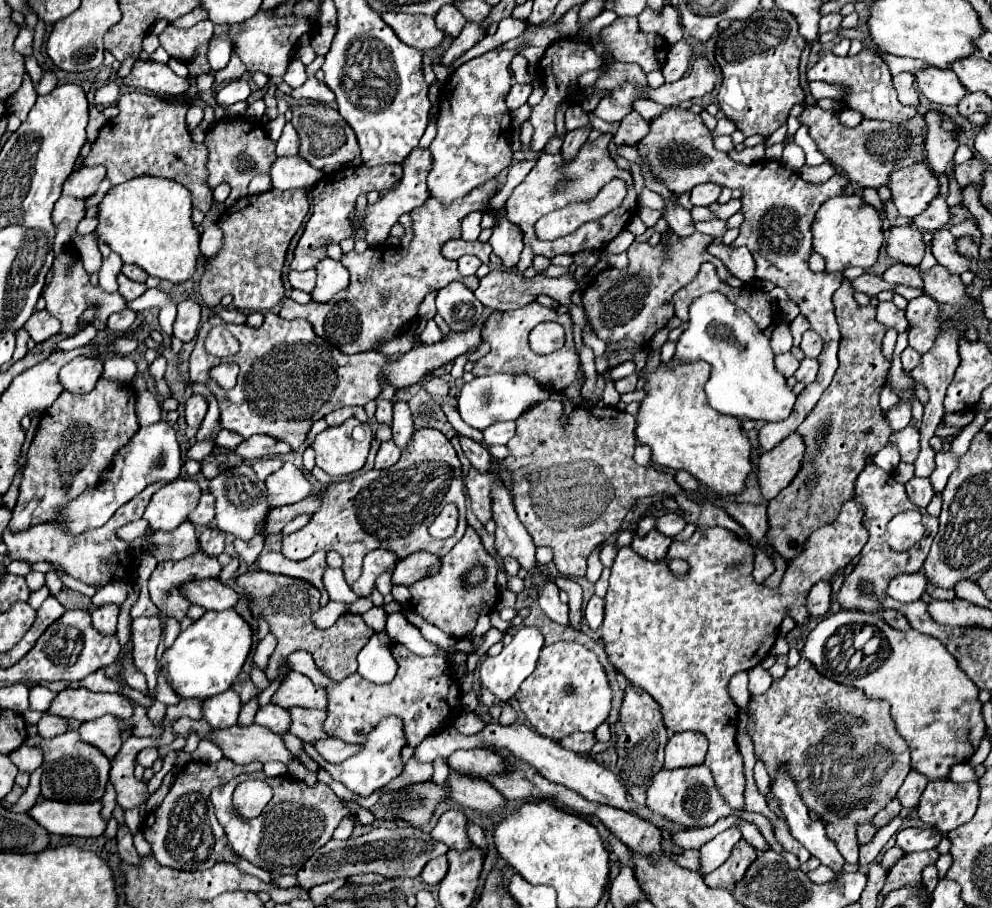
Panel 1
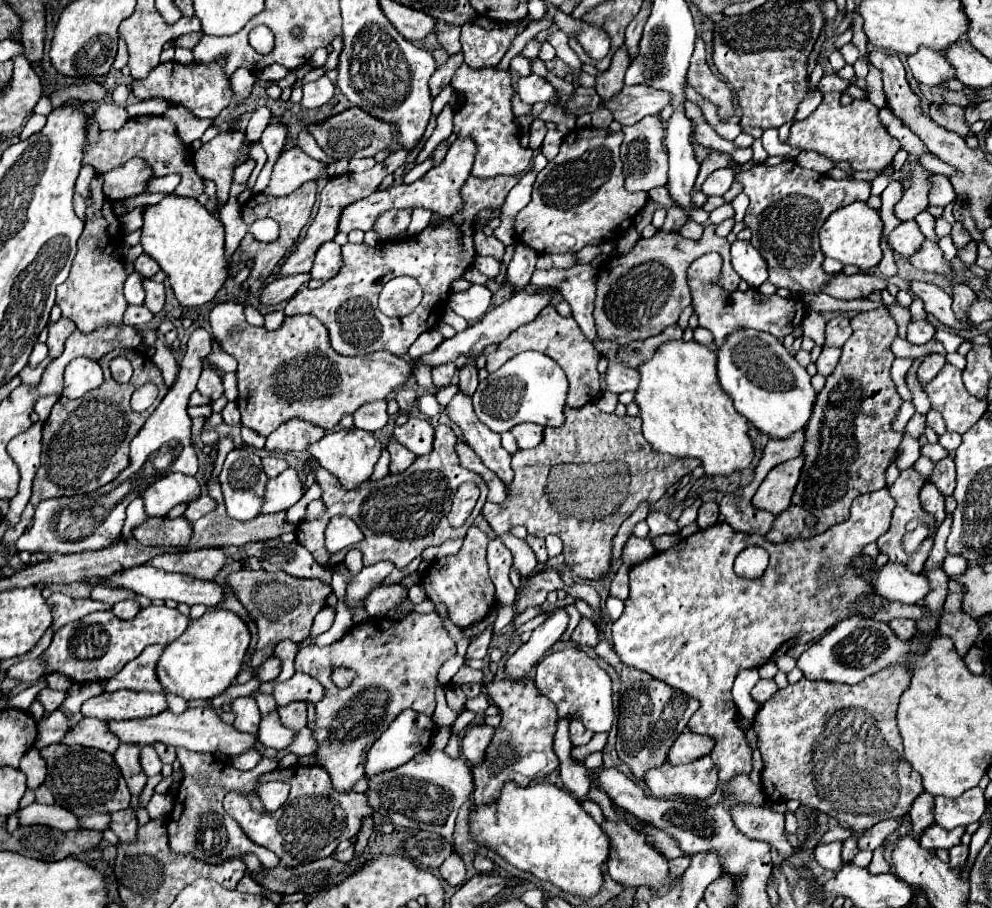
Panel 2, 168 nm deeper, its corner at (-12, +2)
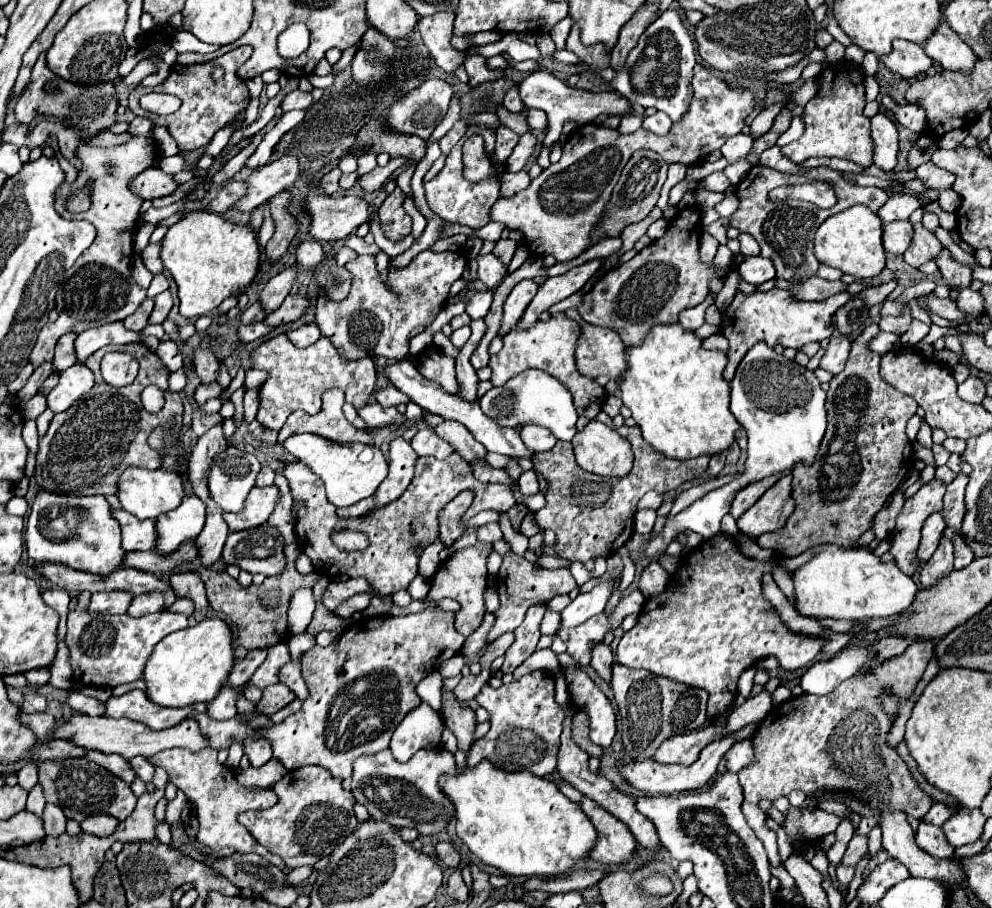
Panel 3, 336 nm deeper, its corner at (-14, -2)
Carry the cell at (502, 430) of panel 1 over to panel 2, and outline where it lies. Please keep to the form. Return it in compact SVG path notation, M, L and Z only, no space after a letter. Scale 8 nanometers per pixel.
M520 423L512 429L512 435L516 437L520 449L532 449L542 441L542 429L544 427L536 423Z

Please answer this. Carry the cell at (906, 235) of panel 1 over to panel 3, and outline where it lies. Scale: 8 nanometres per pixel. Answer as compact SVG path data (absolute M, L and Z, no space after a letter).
M892 221L882 227L884 249L894 255L902 255L912 241L912 223L910 221Z

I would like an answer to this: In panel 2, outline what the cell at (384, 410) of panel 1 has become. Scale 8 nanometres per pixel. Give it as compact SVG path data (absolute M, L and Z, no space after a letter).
M408 417L404 425L394 427L394 437L408 447L416 455L426 455L432 451L432 439L434 439L434 429L426 419L420 417Z

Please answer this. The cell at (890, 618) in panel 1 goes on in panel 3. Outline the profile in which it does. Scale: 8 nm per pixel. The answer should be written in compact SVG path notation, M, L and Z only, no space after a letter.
M890 635L890 637L880 639L880 641L878 641L878 647L876 647L876 649L878 649L878 663L884 663L884 661L888 661L888 659L892 659L892 657L902 655L908 645L910 645L910 643L908 643L906 639L900 639L900 637L896 637L896 635Z

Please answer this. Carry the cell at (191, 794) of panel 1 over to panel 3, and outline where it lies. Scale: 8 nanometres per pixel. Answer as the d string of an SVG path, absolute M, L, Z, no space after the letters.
M206 747L202 751L196 751L196 753L194 751L186 751L186 749L162 751L158 755L152 755L150 757L150 763L154 767L166 769L170 781L180 791L184 791L184 795L188 797L188 801L196 807L198 821L200 821L198 841L204 843L206 847L210 847L210 851L220 851L224 847L234 847L240 853L258 853L266 861L270 861L276 867L282 867L284 869L284 861L278 855L272 855L260 843L256 843L256 839L250 835L250 831L246 831L246 827L242 827L238 823L238 819L236 819L236 815L240 815L246 809L270 809L272 805L276 805L278 803L278 797L274 795L274 791L246 789L246 787L242 787L236 781L234 773L226 765L220 765L216 761L216 751L210 749L210 747Z

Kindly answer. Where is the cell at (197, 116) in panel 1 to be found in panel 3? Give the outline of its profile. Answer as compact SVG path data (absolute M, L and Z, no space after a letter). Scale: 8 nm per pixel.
M164 127L154 129L154 139L156 139L156 151L158 151L160 157L178 155L178 147L176 147L174 139L168 135L168 131Z

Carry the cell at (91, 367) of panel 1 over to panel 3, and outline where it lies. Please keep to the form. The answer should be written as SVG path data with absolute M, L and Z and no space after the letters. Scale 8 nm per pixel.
M76 363L74 367L60 373L58 385L48 393L48 409L54 413L66 411L78 397L88 393L92 385L94 385L92 371L86 365Z

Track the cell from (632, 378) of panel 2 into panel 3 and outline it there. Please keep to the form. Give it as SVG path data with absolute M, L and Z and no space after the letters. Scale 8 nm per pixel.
M568 309L566 317L580 325L580 337L576 347L576 367L584 377L596 379L598 375L608 375L618 379L626 371L624 343L614 329L596 327L586 323L576 309Z

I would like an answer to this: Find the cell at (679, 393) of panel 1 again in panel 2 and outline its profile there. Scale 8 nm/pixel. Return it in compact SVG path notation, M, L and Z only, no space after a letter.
M668 341L656 355L638 367L642 381L636 389L636 403L640 405L640 417L644 421L642 433L646 441L658 453L672 457L696 457L702 459L706 475L732 475L734 471L746 469L754 459L754 445L748 437L748 421L736 413L732 399L722 391L716 377L716 353L696 341Z

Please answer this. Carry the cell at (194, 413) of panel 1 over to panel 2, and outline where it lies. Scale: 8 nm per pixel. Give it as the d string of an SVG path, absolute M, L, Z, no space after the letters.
M206 367L200 375L200 381L198 381L198 391L210 399L210 403L214 403L218 397L222 397L224 389L222 389L222 375L212 369L212 367Z

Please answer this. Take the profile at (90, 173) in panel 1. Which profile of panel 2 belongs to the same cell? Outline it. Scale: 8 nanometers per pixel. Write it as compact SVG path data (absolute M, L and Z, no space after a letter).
M130 159L128 163L114 167L112 171L102 173L100 177L104 181L104 195L116 201L122 197L140 195L144 191L146 181L152 177L152 171L146 163L142 163L142 159Z

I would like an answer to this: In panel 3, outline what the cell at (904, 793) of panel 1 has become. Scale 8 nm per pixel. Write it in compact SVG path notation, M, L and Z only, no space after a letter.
M920 821L918 833L916 833L916 845L926 851L932 857L938 859L950 859L954 853L954 847L950 847L950 843L946 843L946 835L938 825L928 825Z

